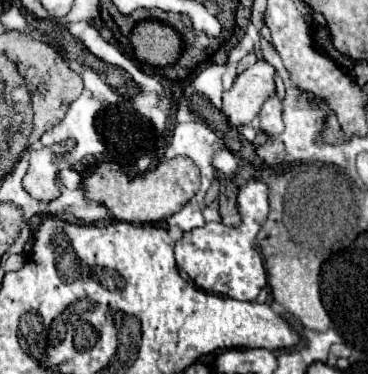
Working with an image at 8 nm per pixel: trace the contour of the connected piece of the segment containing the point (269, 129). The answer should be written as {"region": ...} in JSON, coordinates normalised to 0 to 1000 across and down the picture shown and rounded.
{"region":[[[750,254],[734,259],[717,275],[712,297],[707,297],[707,345],[723,361],[734,361],[734,366],[766,356],[766,345],[772,345],[772,329],[766,329],[766,275],[761,275],[761,265]]]}

